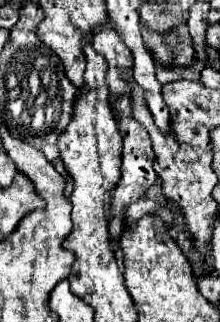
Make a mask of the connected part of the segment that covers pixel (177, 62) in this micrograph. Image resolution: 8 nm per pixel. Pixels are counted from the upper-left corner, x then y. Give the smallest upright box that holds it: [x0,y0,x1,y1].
[143,25,197,69]

